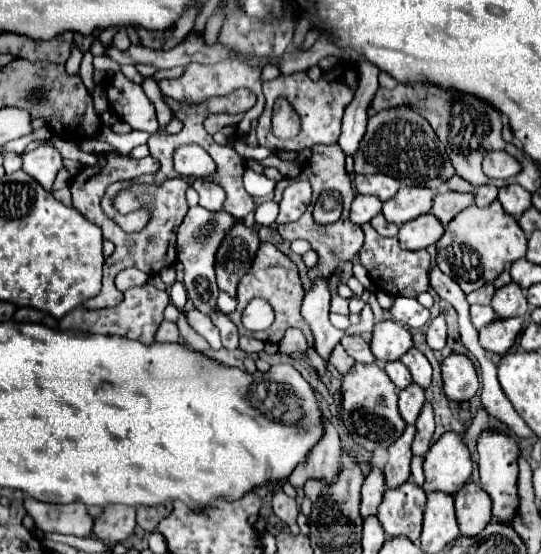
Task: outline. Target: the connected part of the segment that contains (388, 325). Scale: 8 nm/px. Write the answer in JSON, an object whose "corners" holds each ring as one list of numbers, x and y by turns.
{"corners":[[383,321,375,323,373,339,371,339,371,351,377,361,397,361,401,355,405,355,413,347,409,331,395,323,395,321]]}

